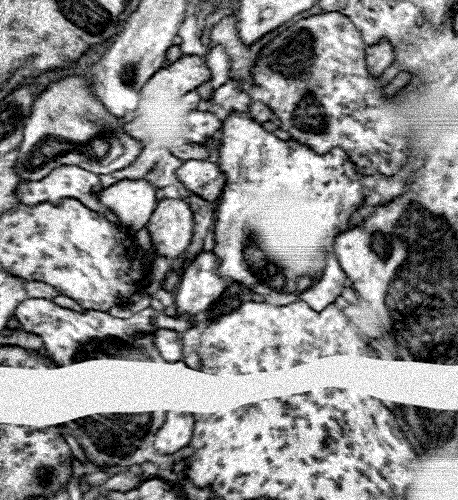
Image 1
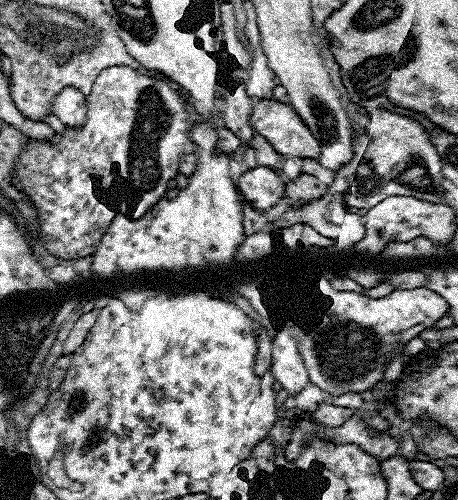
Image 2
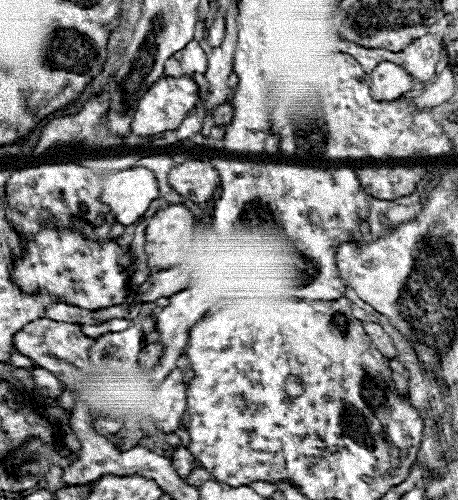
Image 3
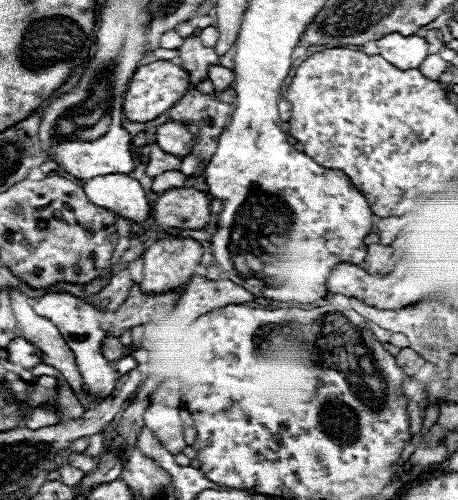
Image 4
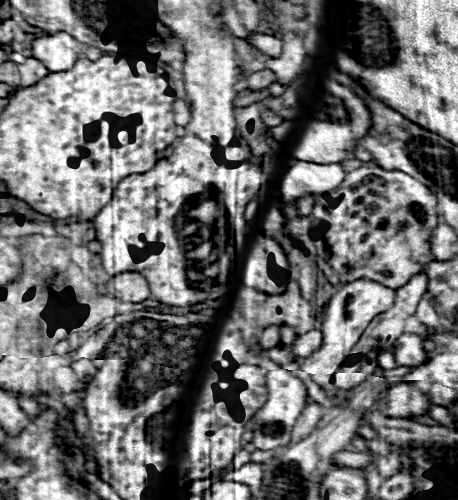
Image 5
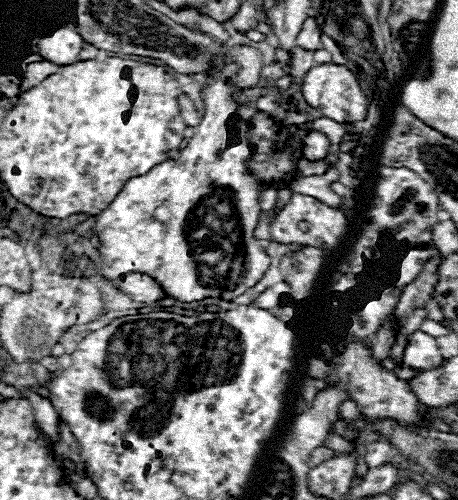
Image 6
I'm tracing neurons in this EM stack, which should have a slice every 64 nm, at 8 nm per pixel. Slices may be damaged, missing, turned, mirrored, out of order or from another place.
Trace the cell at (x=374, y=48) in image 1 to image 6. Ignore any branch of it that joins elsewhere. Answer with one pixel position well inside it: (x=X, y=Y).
(x=60, y=46)

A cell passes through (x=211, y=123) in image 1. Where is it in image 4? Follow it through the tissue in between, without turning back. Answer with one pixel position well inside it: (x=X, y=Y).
(x=174, y=138)

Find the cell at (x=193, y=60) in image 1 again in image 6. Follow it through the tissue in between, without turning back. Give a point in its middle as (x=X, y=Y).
(x=332, y=89)

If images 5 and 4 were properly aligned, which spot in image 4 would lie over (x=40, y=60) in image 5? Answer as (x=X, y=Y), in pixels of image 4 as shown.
(x=420, y=56)

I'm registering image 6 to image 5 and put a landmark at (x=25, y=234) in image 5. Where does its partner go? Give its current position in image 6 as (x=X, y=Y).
(x=28, y=232)

